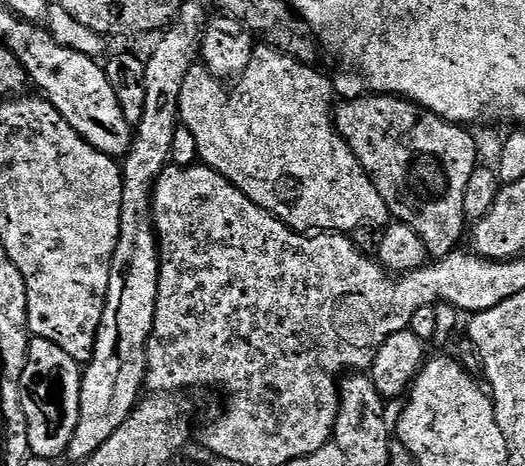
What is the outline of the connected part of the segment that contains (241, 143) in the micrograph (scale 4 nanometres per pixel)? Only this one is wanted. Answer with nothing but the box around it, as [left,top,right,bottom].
[178,47,392,234]

